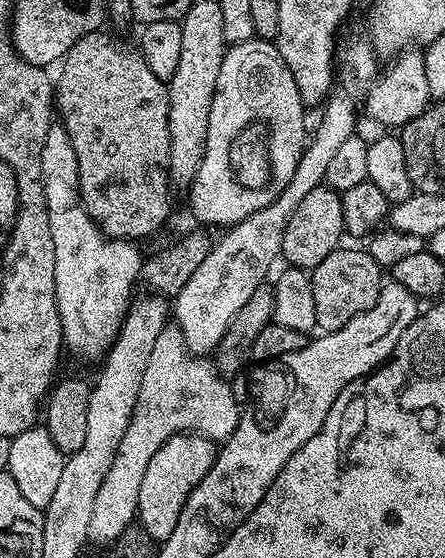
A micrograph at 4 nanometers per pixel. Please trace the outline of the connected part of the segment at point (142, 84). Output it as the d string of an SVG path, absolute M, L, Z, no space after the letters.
M107 31L86 33L73 47L69 47L66 57L58 66L59 77L54 82L55 99L54 108L57 110L58 120L69 131L69 139L73 143L73 151L77 155L77 171L79 172L79 199L82 201L87 213L95 224L112 239L126 239L132 243L138 242L138 237L151 237L167 221L171 213L171 192L173 186L167 176L169 167L169 95L168 82L157 79L153 71L149 71L149 63L140 55L138 48L122 45L115 37L110 37Z

